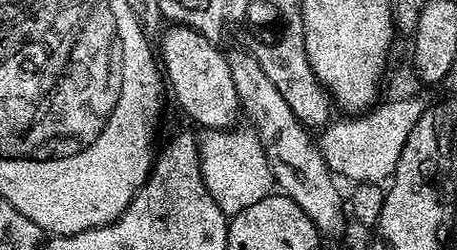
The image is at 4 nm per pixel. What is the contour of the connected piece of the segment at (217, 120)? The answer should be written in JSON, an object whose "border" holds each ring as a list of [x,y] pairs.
{"border":[[[177,24],[167,25],[161,34],[160,66],[164,71],[169,93],[170,90],[174,93],[179,108],[198,128],[225,130],[233,127],[237,123],[234,121],[238,116],[240,118],[240,107],[236,84],[232,84],[232,68],[228,68],[226,54],[218,51],[219,43],[208,40],[192,28]]]}

